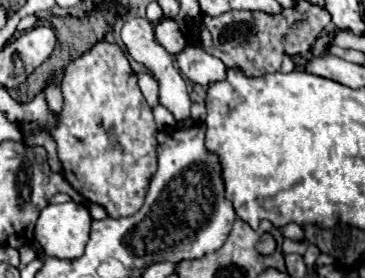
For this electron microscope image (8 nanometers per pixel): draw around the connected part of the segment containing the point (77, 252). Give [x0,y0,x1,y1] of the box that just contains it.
[34,201,90,259]

